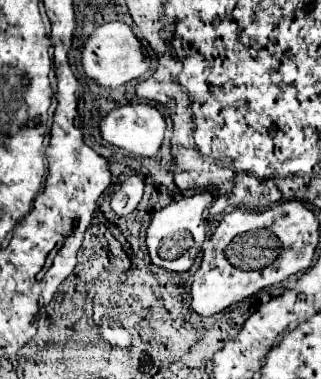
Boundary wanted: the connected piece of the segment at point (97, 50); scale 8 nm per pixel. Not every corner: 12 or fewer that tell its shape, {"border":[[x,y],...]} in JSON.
{"border":[[122,21],[94,29],[84,73],[102,87],[140,79],[150,49]]}

